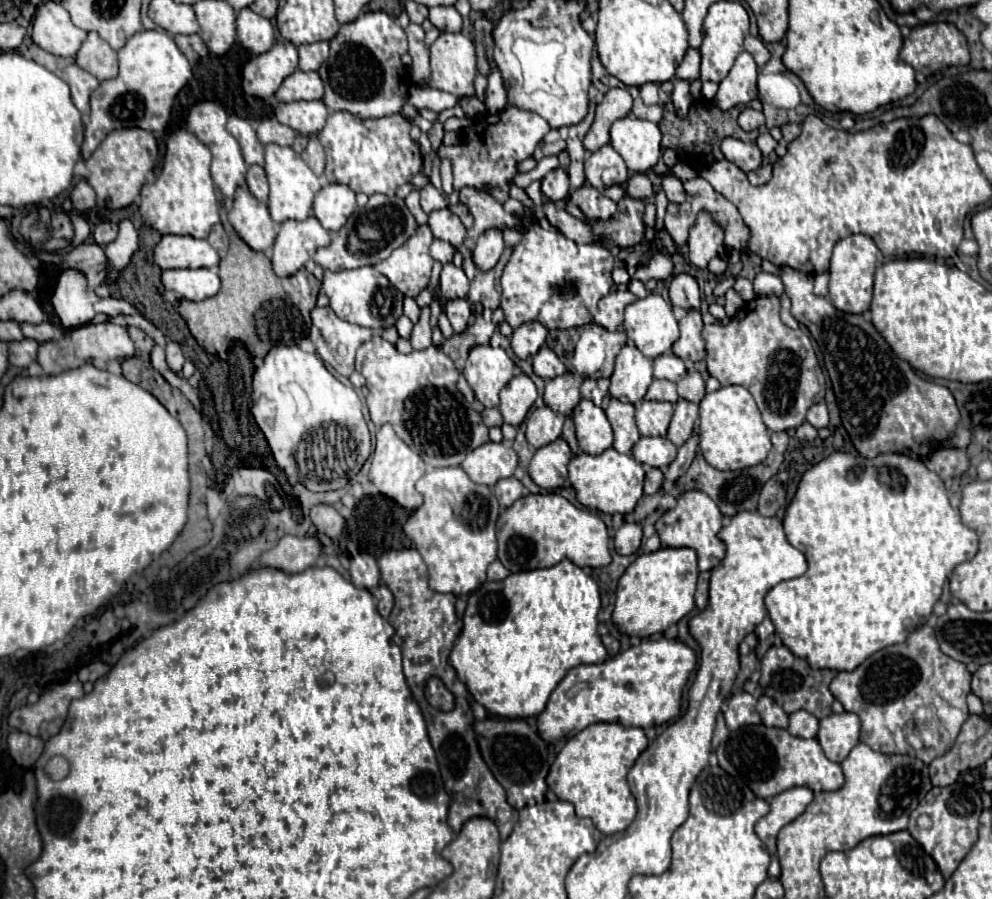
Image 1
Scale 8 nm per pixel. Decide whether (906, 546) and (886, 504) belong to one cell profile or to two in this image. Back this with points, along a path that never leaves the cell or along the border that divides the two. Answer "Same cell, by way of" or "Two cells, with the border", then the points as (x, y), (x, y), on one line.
Same cell, by way of (888, 527)

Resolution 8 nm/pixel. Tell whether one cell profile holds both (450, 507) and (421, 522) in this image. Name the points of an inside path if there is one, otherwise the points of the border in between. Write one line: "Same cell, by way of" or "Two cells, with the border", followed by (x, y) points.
Same cell, by way of (436, 521)

